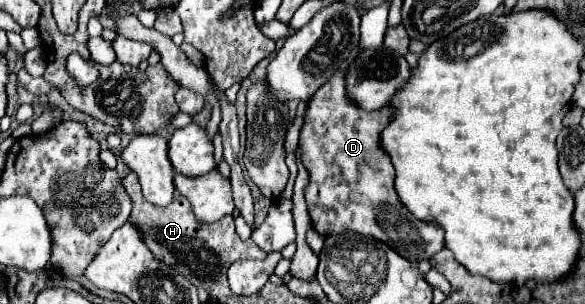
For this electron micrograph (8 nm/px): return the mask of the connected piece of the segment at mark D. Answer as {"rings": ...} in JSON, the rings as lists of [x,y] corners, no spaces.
{"rings":[[[345,72],[333,74],[333,78],[309,98],[301,128],[301,160],[311,176],[305,200],[313,228],[319,234],[353,230],[361,236],[373,236],[385,242],[409,262],[419,264],[421,260],[431,260],[433,254],[445,248],[443,230],[413,218],[393,188],[395,170],[389,156],[379,146],[379,134],[389,120],[389,106],[365,112],[349,102],[345,96]]]}

